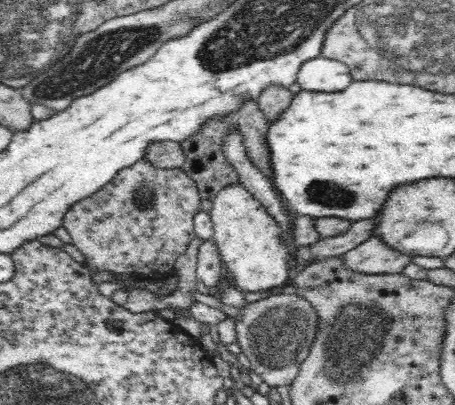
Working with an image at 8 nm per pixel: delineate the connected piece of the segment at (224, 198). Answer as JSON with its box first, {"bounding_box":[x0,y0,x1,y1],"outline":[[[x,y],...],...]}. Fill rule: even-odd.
{"bounding_box":[210,183,291,293],"outline":[[[231,183],[223,187],[218,195],[212,199],[213,210],[210,213],[212,219],[214,234],[212,239],[219,248],[226,275],[230,278],[232,286],[242,292],[255,293],[255,291],[267,291],[271,287],[286,286],[291,278],[288,247],[286,241],[282,238],[282,227],[279,222],[267,212],[261,202],[253,198],[253,193],[247,191],[247,188],[241,183]]]}

